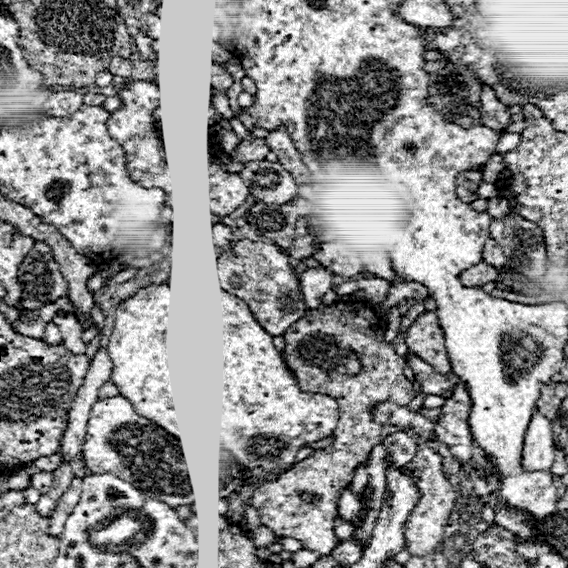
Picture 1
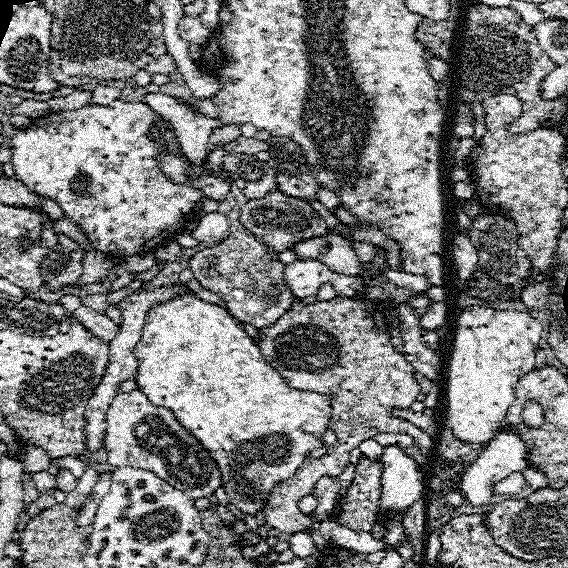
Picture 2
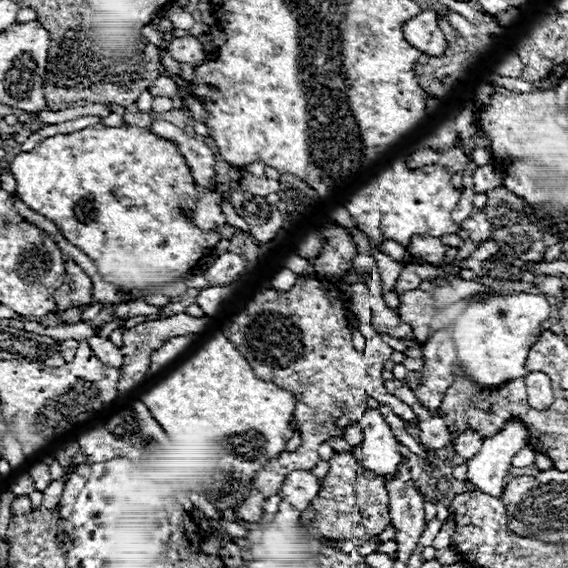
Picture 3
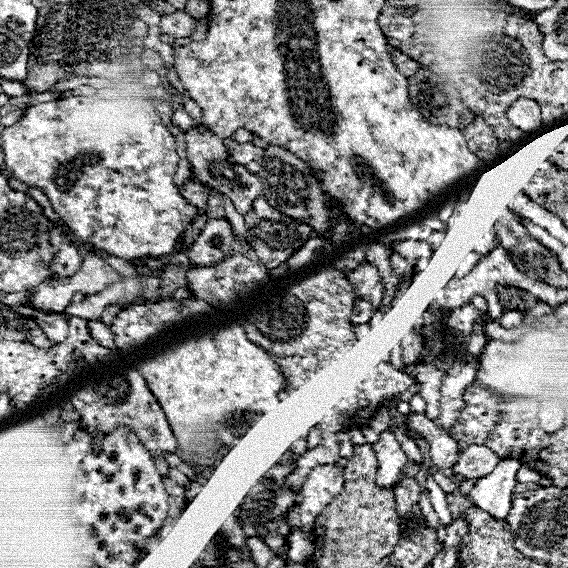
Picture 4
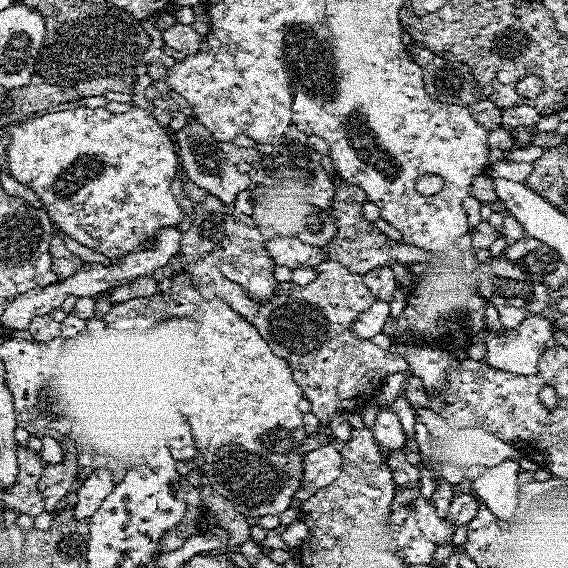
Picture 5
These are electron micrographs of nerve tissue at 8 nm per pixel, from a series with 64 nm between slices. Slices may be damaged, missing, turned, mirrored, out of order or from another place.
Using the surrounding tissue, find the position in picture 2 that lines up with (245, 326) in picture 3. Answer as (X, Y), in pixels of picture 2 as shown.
(275, 334)

